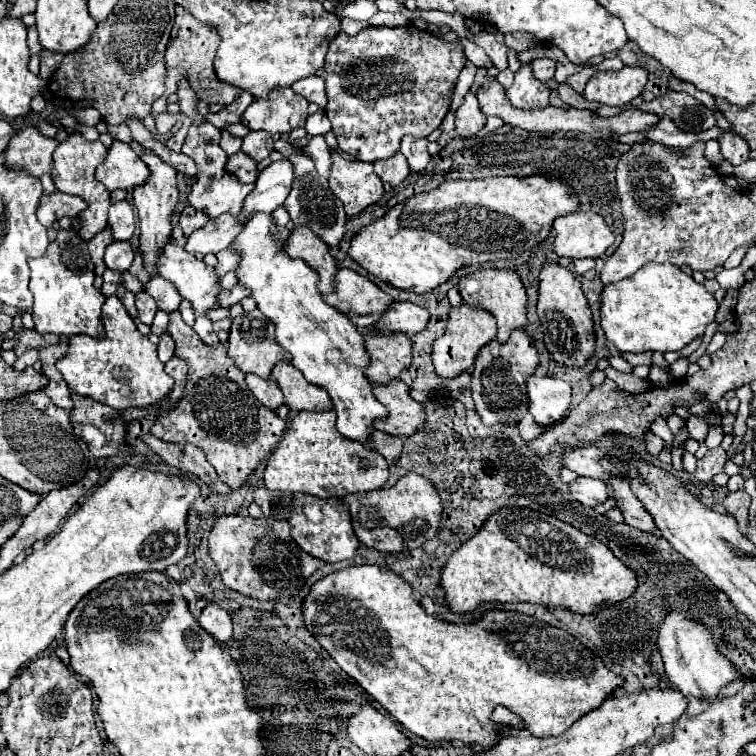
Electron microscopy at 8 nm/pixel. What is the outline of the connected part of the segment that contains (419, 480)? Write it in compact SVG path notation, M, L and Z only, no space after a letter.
M418 474L402 476L392 488L380 488L362 494L348 494L344 504L350 510L354 534L360 544L378 552L402 552L414 550L432 540L438 532L442 504L436 488L430 480Z

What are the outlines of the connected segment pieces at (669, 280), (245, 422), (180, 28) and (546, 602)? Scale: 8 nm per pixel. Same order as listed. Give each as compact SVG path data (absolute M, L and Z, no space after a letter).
M656 262L644 264L644 268L640 268L634 276L614 284L606 284L600 292L600 324L606 334L606 340L610 340L620 352L634 352L634 354L648 352L648 350L670 352L670 350L684 348L696 336L704 334L706 324L714 320L716 308L718 304L714 296L674 264L656 264Z
M172 312L168 326L170 336L178 340L176 356L182 356L188 364L188 380L182 400L166 414L158 416L150 432L166 442L196 444L204 450L206 460L216 468L220 480L230 488L240 488L248 476L256 470L258 462L280 442L286 422L276 412L262 408L244 382L244 372L236 368L226 354L226 346L208 348L202 344L192 326L178 320L178 312Z
M176 6L176 20L170 34L170 42L166 48L166 92L162 98L158 98L152 106L152 114L166 112L166 98L176 92L178 82L188 82L192 90L204 100L206 104L230 104L240 94L240 88L234 88L230 84L222 84L214 72L214 56L220 44L220 36L216 28L210 28L210 24L202 24L198 18L190 16L182 6Z
M500 508L482 524L482 528L454 550L448 564L442 568L444 600L452 612L472 612L480 602L534 602L542 606L566 608L578 614L592 614L602 604L626 600L636 590L636 574L622 564L606 544L582 534L574 526L530 508Z

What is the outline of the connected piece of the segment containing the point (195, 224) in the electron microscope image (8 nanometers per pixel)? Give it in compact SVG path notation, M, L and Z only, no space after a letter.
M186 206L180 212L180 218L178 218L178 224L180 224L180 228L184 230L186 236L190 236L194 230L202 228L206 222L208 222L208 218L204 216L204 212L200 212L200 210L192 208L192 206Z

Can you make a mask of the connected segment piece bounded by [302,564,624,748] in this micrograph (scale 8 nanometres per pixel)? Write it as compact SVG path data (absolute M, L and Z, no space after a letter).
M348 566L342 570L336 570L324 578L320 578L308 592L308 596L302 602L302 618L306 624L306 630L310 630L316 640L320 642L320 646L336 660L336 664L348 674L352 676L382 708L386 708L406 730L410 730L412 734L428 740L428 742L440 742L440 740L462 740L464 744L472 744L478 742L484 748L490 748L496 742L496 730L498 726L494 722L490 722L490 714L494 710L494 706L502 704L506 708L510 708L514 714L522 716L522 720L526 722L526 728L534 734L534 736L558 736L562 734L566 728L570 728L580 716L588 714L590 710L598 708L608 696L610 692L620 686L624 680L616 674L612 674L598 656L594 656L586 646L580 644L580 640L576 640L572 634L554 628L550 624L540 622L538 618L532 618L528 614L520 614L520 612L512 612L512 610L488 610L484 612L478 620L474 622L444 622L438 620L430 614L424 612L424 608L420 606L420 602L412 596L410 586L396 576L392 570L384 570L378 566Z

